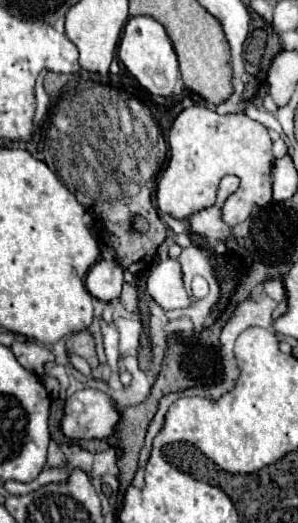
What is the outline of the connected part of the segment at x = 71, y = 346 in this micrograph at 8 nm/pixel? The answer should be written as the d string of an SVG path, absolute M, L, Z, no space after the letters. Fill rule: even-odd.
M75 333L75 337L69 337L67 339L67 353L85 357L85 361L91 365L91 369L97 369L97 365L99 365L99 359L95 353L95 343L89 333Z

